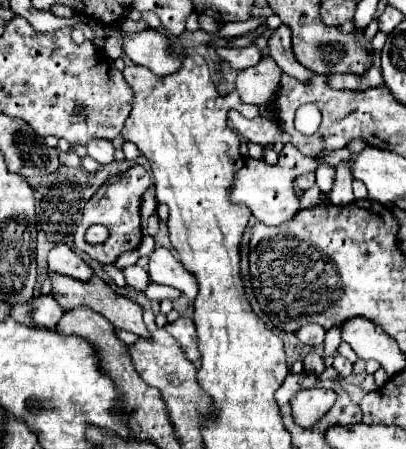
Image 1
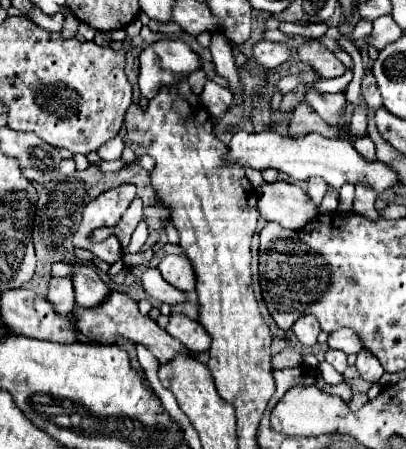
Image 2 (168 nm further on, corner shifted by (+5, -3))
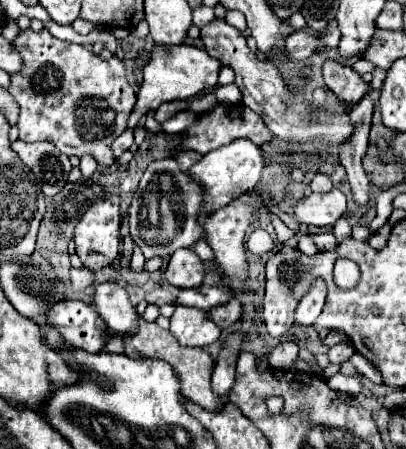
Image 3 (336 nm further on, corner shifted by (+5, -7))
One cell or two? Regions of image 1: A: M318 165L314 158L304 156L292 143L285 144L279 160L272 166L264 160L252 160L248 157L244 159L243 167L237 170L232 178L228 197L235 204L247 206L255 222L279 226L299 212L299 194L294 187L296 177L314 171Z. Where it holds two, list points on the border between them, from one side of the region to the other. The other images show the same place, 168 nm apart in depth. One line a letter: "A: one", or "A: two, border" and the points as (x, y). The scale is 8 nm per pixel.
A: one

